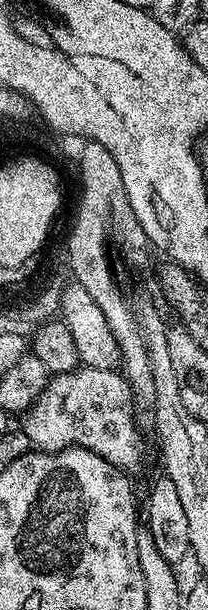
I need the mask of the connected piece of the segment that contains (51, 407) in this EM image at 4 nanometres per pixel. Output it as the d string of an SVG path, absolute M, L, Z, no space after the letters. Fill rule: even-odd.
M79 367L73 373L55 373L47 380L44 391L21 418L22 429L30 437L38 437L34 441L33 448L44 453L61 453L64 449L87 449L96 455L100 455L108 463L112 463L134 475L134 472L142 465L142 456L146 453L146 445L142 442L142 433L134 422L136 410L134 408L134 396L130 390L130 384L126 382L121 372L113 369L88 369Z

